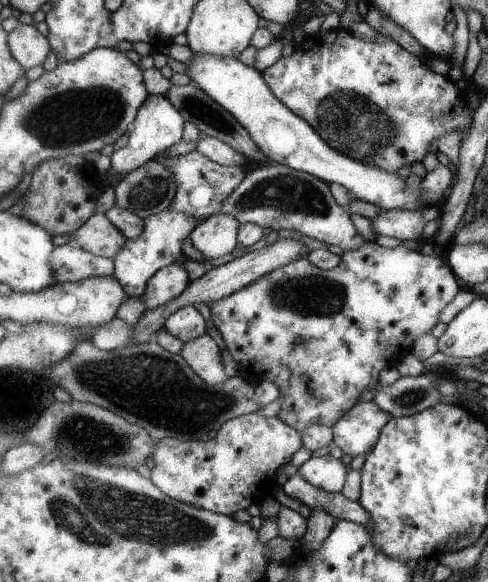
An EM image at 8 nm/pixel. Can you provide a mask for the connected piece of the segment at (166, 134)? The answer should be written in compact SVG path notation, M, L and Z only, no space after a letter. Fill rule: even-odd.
M163 94L148 95L138 109L135 123L131 125L127 145L113 153L113 166L110 173L125 177L128 173L137 169L140 164L153 159L156 154L177 143L182 139L185 121L186 119L175 109L167 96Z

